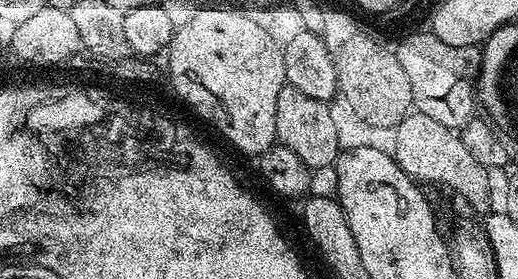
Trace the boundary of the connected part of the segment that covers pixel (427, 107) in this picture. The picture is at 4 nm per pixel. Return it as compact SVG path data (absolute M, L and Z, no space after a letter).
M431 32L429 37L415 35L409 41L406 41L406 44L401 47L401 60L402 65L405 65L407 76L410 77L408 83L412 86L413 108L417 112L428 115L429 118L436 119L446 128L455 131L465 129L475 116L476 86L478 84L478 74L481 71L482 49L477 45L452 47L448 43L444 43L444 39L436 39L434 32Z

